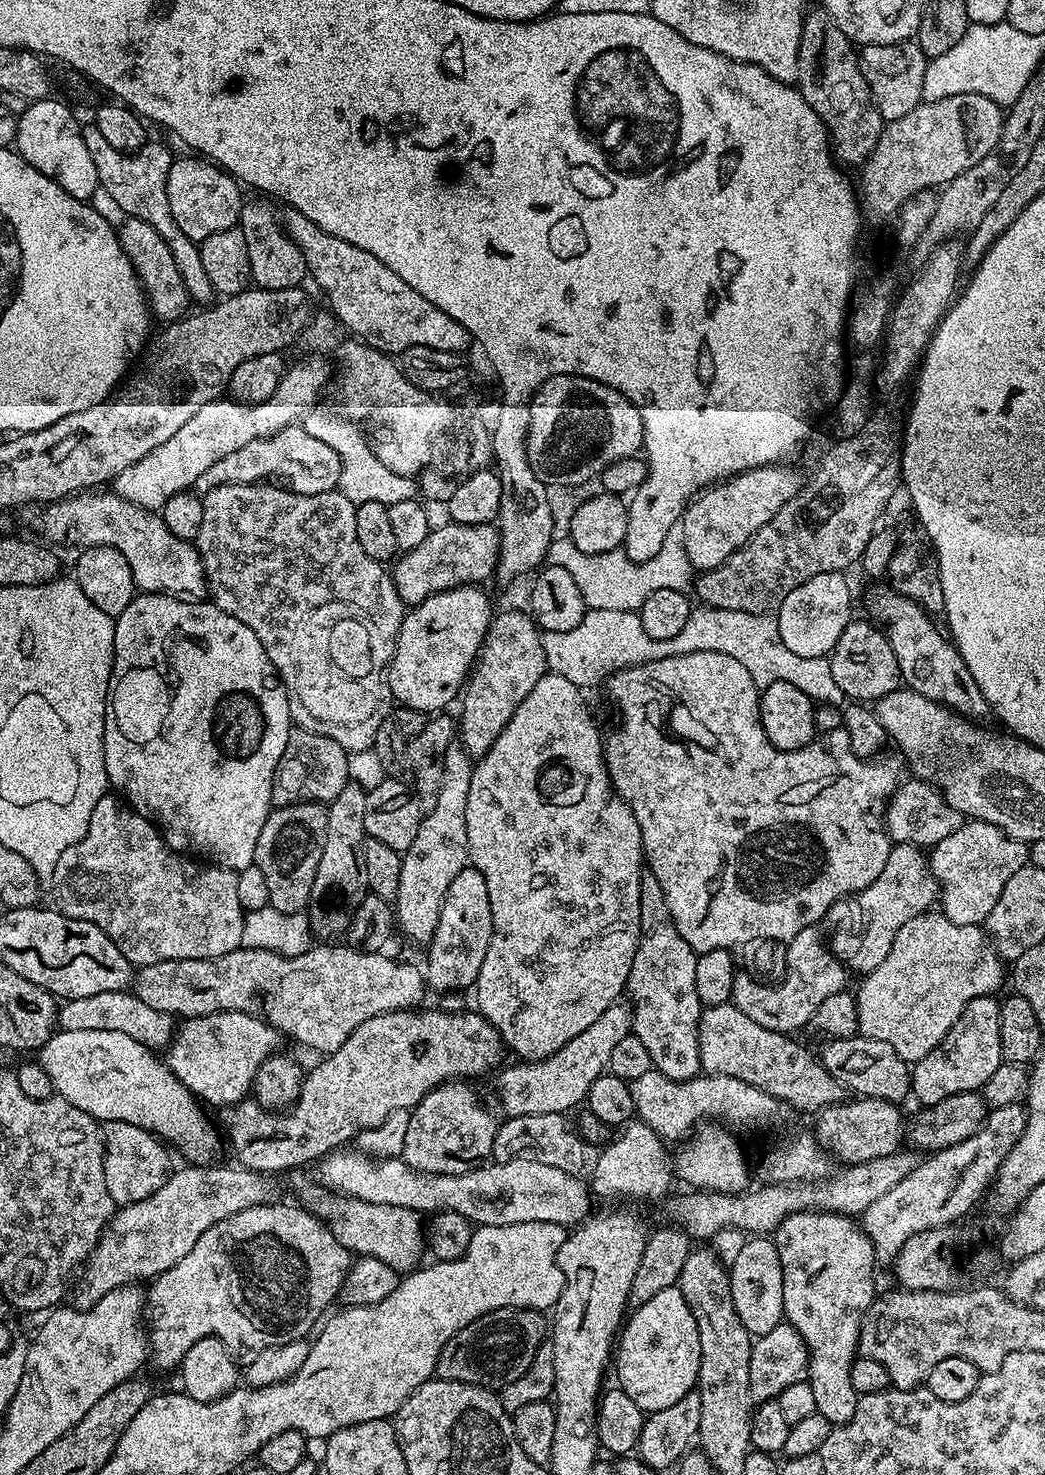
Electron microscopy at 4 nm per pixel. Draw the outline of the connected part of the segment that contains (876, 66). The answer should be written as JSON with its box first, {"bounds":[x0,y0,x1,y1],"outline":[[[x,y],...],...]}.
{"bounds":[858,40,929,122],"outline":[[[903,40],[900,44],[865,44],[859,49],[858,55],[866,86],[870,86],[872,103],[885,122],[902,118],[902,114],[910,114],[910,110],[922,103],[922,82],[926,82],[929,57],[920,49],[919,43]]]}

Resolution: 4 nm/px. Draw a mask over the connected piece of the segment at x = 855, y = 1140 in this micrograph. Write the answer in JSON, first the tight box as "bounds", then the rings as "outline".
{"bounds":[814,1098,906,1166],"outline":[[[848,1098],[841,1103],[831,1104],[829,1108],[823,1108],[821,1112],[815,1113],[816,1128],[814,1127],[814,1135],[817,1142],[820,1143],[820,1147],[828,1153],[829,1157],[835,1158],[837,1161],[840,1159],[841,1165],[844,1166],[870,1162],[874,1158],[886,1158],[886,1154],[894,1154],[901,1151],[902,1148],[902,1139],[906,1132],[906,1119],[904,1120],[900,1111],[901,1109],[897,1105],[890,1102]]]}

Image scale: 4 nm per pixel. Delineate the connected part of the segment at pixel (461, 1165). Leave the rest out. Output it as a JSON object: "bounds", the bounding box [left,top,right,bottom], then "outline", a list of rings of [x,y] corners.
{"bounds":[402,1080,498,1174],"outline":[[[449,1080],[440,1084],[422,1102],[409,1111],[410,1126],[406,1130],[406,1146],[402,1146],[402,1159],[414,1170],[433,1172],[434,1174],[462,1174],[471,1168],[483,1165],[492,1155],[498,1120],[492,1117],[488,1108],[480,1105],[480,1096],[464,1080]]]}

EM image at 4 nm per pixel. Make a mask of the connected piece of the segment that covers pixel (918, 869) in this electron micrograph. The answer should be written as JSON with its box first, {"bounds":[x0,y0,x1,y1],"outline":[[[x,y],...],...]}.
{"bounds":[826,843,938,973],"outline":[[[893,843],[882,874],[855,896],[846,896],[830,906],[826,917],[826,944],[849,973],[873,972],[890,954],[898,930],[918,914],[929,911],[937,903],[938,885],[930,860],[915,844]]]}

